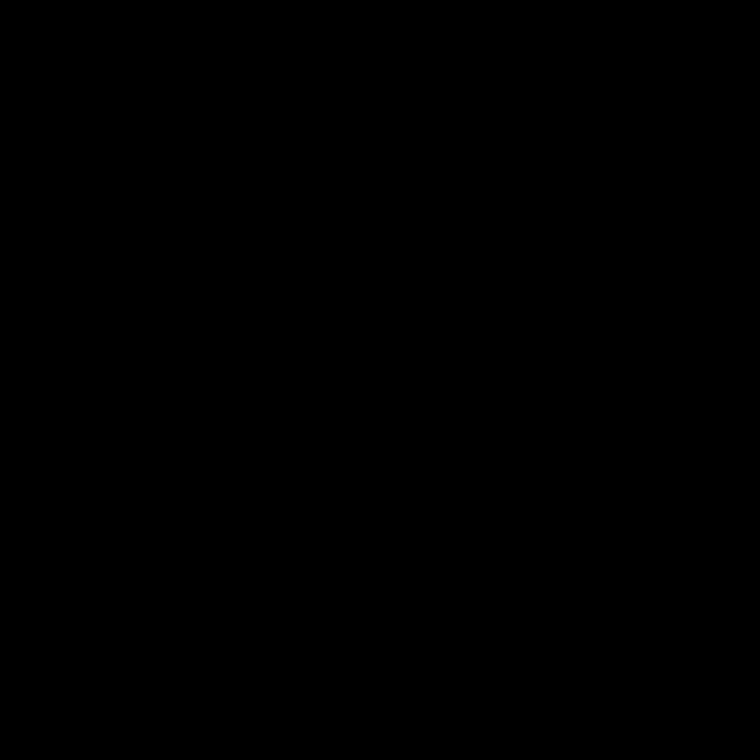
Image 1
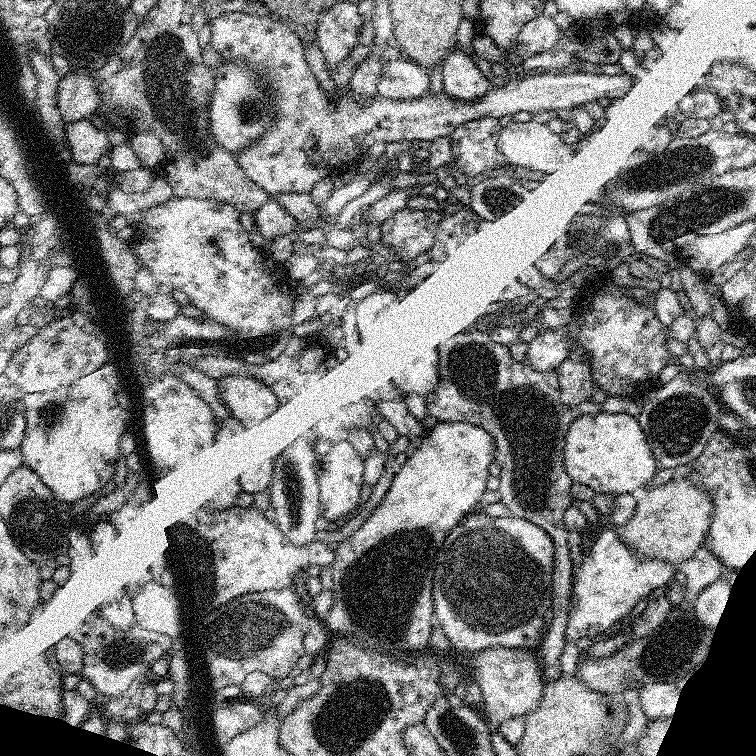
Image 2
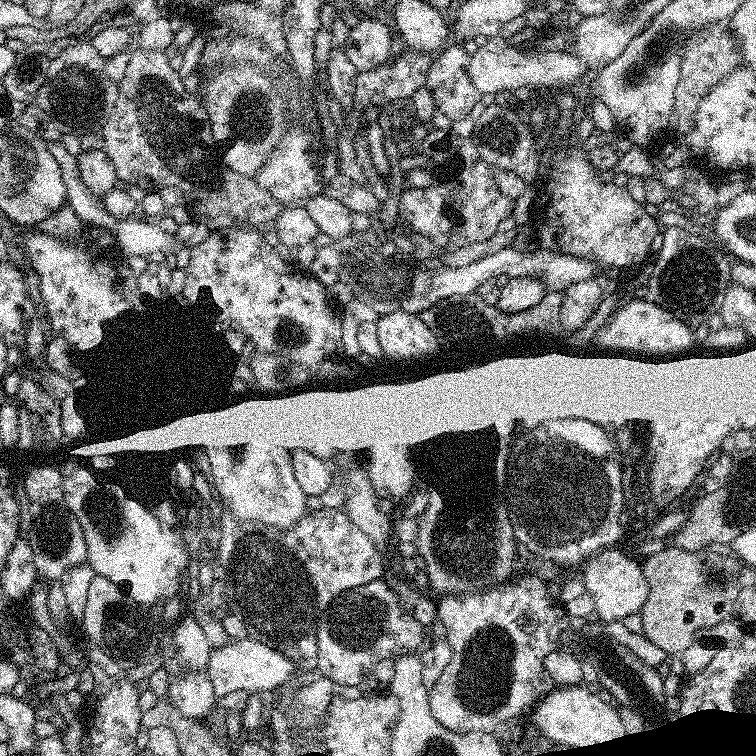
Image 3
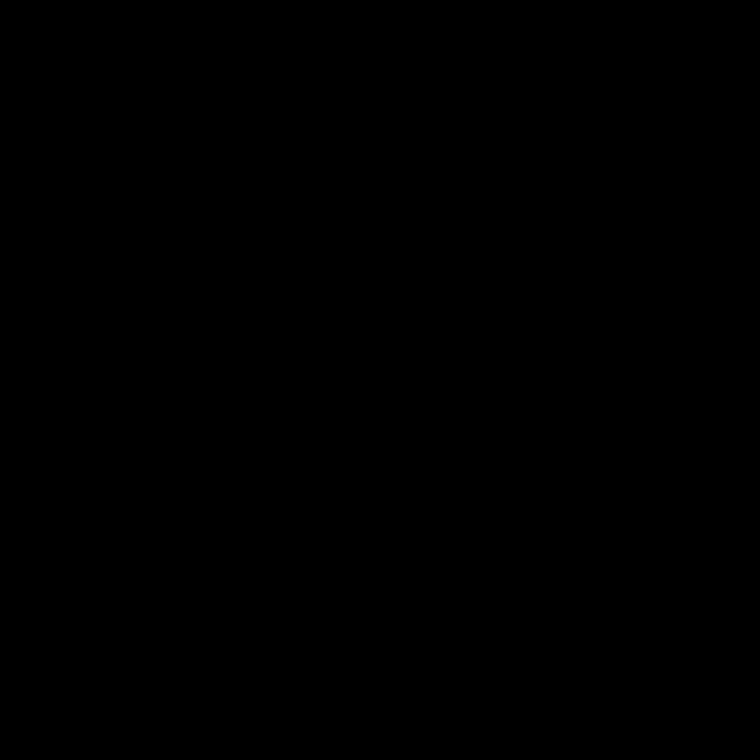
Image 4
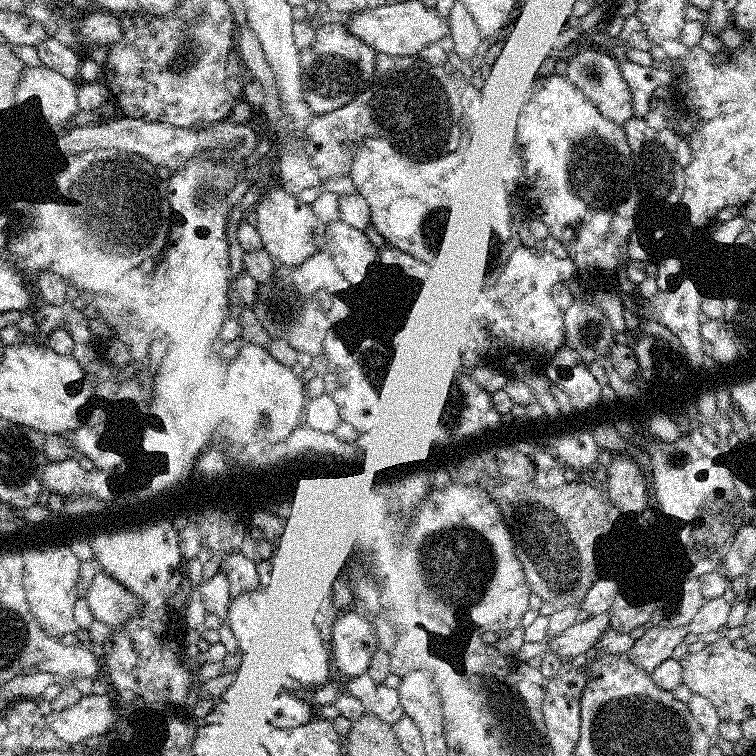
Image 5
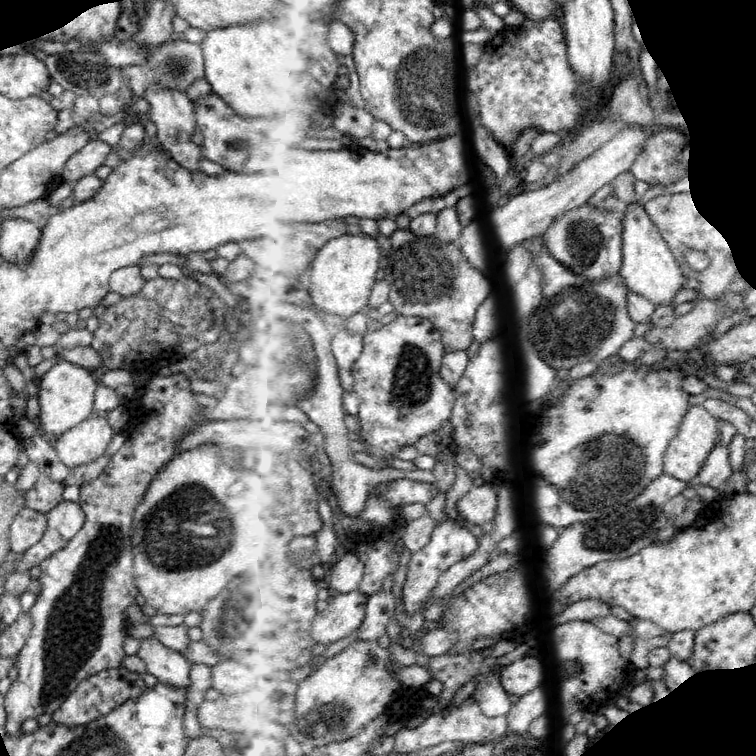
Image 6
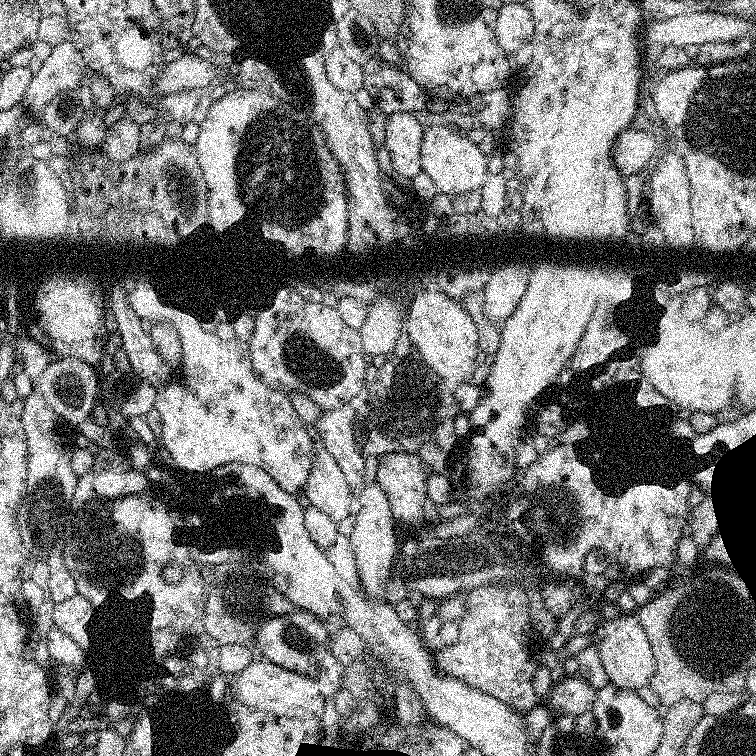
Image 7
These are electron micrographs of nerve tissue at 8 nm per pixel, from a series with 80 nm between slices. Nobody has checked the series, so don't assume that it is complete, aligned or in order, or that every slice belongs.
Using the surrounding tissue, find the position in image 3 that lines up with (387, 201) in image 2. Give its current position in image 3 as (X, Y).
(398, 183)

